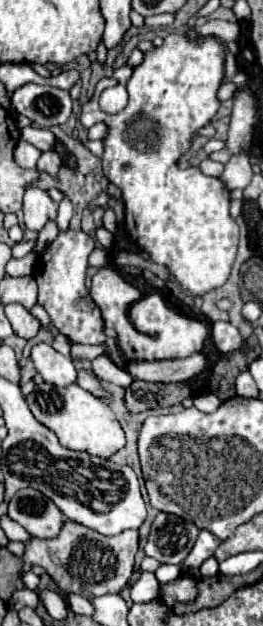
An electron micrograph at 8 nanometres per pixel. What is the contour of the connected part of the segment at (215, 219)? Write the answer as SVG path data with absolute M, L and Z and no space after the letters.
M171 34L163 46L145 52L143 62L133 68L125 84L129 92L125 110L119 114L99 110L99 94L107 86L117 84L117 80L105 78L97 84L93 98L79 116L85 128L97 122L107 126L101 156L103 172L109 182L121 188L129 236L151 254L155 264L167 266L175 280L193 296L203 296L227 281L239 240L239 228L229 216L229 190L225 184L199 170L183 172L177 168L177 160L189 150L197 130L209 124L219 110L217 90L223 74L225 52L217 40L191 42L181 34Z

